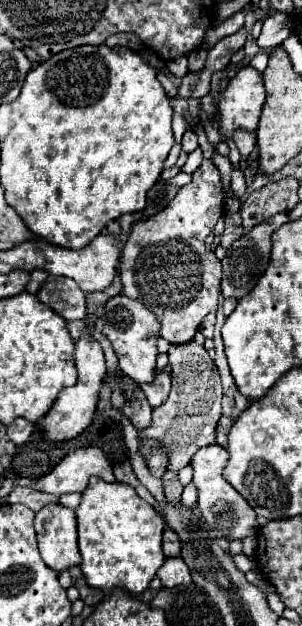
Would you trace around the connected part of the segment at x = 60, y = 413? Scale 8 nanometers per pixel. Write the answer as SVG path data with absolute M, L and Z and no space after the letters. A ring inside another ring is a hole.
M87 332L83 334L77 342L75 342L75 352L73 352L73 362L77 368L77 384L63 390L59 394L59 398L53 404L53 410L47 412L47 416L41 418L39 426L45 432L45 438L51 442L63 442L69 440L73 436L77 436L79 432L83 432L93 418L93 412L97 408L97 398L99 398L99 386L105 380L105 360L103 360L103 350L101 344Z

